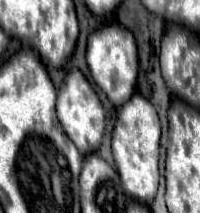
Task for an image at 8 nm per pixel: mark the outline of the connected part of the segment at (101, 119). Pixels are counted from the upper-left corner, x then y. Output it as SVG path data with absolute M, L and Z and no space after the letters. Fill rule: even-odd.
M77 67L69 69L63 85L59 87L57 117L59 117L59 123L65 129L67 137L77 145L81 155L99 149L101 137L103 137L103 131L105 131L105 111L103 111L103 105L101 105L97 93L95 93L95 89L91 87L87 77Z

